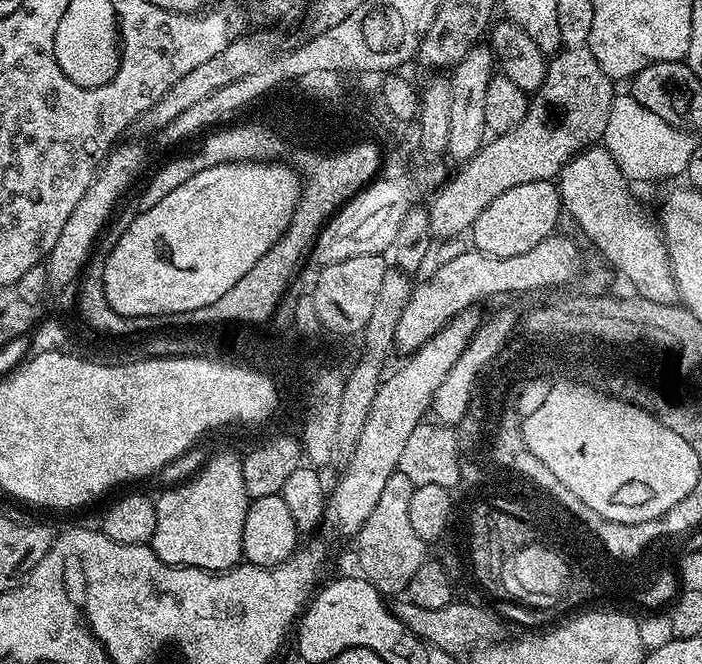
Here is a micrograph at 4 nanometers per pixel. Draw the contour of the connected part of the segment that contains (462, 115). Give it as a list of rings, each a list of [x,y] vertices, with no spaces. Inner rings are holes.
[[[481,42],[450,72],[450,138],[446,156],[467,162],[486,143],[486,86],[490,86],[497,67],[496,57],[487,43]]]

